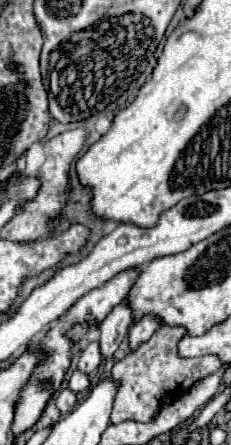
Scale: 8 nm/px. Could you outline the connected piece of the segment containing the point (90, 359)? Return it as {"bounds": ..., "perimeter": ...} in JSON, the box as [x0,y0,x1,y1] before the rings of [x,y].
{"bounds":[78,342,102,374],"perimeter":[[[90,342],[82,354],[80,354],[80,362],[78,362],[78,368],[86,374],[94,372],[102,362],[102,354],[100,354],[100,344],[98,342]]]}

